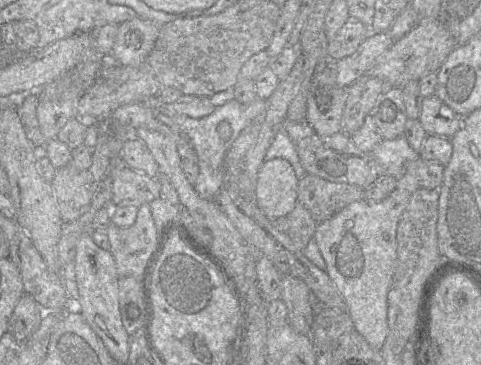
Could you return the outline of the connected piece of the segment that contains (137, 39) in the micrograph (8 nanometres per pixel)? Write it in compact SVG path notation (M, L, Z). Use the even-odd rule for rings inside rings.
M139 16L119 25L111 55L121 66L140 66L152 51L160 27Z

